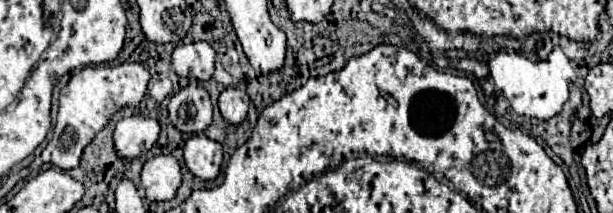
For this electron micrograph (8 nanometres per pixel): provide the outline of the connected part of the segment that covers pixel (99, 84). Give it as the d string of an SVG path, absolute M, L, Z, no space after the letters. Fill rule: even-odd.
M122 63L114 67L84 67L60 89L60 107L58 119L54 127L54 137L36 159L42 163L52 163L60 169L78 167L84 147L94 139L94 135L110 121L110 117L122 107L140 105L146 87L150 81L150 73L140 63Z

